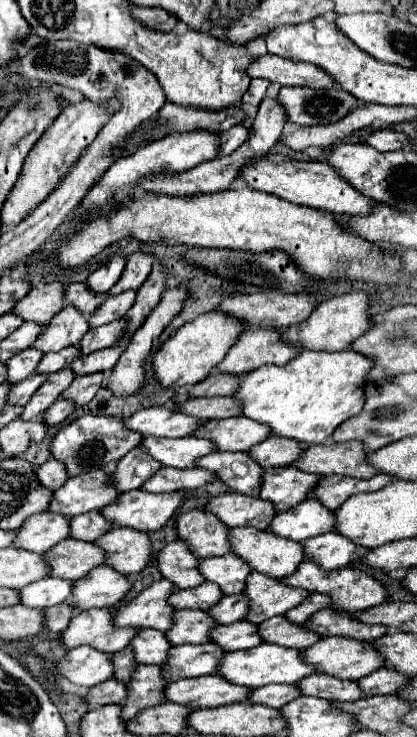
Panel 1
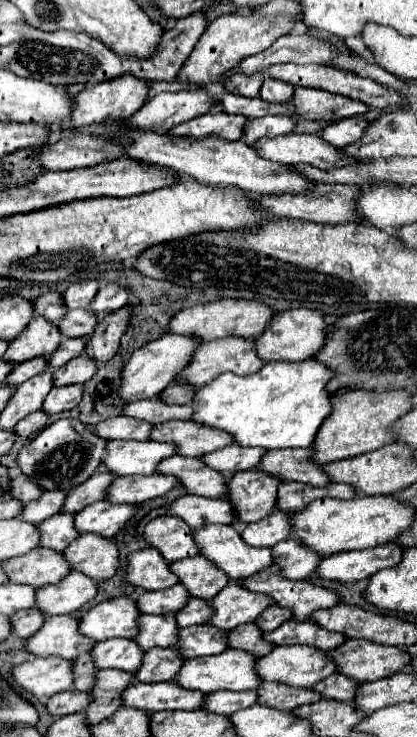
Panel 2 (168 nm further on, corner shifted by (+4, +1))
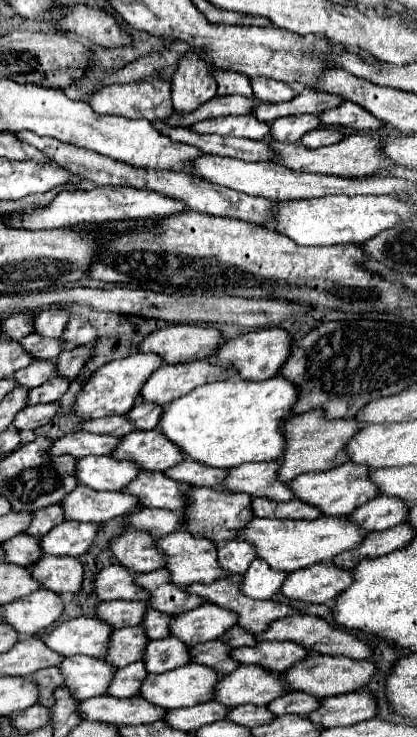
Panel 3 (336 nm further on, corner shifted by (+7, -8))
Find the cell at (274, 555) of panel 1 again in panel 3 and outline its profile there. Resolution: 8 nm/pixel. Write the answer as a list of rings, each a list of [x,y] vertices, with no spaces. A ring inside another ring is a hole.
[[[185,529],[173,531],[157,539],[157,549],[165,555],[165,569],[171,573],[171,583],[177,587],[187,587],[189,583],[213,583],[215,579],[227,577],[217,563],[217,549],[209,539],[193,537]]]

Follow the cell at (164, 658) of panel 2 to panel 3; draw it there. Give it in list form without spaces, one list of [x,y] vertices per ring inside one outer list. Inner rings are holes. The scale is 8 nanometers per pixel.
[[[141,661],[121,667],[113,673],[113,681],[107,687],[107,695],[111,697],[133,697],[141,687],[141,679],[145,679],[147,671]]]

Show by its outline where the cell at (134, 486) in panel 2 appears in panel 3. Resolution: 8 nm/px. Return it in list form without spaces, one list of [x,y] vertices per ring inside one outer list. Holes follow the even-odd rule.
[[[85,485],[75,487],[61,501],[65,521],[105,523],[137,507],[137,499],[121,491],[93,491]]]

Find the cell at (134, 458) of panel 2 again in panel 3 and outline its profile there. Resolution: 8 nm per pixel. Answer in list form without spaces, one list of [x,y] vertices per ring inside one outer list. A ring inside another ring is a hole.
[[[109,455],[85,457],[77,461],[77,481],[95,491],[119,491],[139,473],[129,461],[117,461]]]

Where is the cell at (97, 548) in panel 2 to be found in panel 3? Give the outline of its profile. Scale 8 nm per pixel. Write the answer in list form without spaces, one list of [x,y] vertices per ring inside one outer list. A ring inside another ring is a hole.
[[[45,555],[31,565],[31,577],[47,591],[53,593],[77,593],[83,581],[83,565],[77,557],[53,557]]]

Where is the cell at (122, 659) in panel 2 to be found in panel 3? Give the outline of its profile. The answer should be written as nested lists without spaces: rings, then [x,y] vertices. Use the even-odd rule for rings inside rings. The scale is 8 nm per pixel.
[[[85,655],[63,659],[59,671],[63,675],[63,687],[69,689],[71,697],[77,701],[105,695],[115,673],[115,669],[103,659],[93,659]]]

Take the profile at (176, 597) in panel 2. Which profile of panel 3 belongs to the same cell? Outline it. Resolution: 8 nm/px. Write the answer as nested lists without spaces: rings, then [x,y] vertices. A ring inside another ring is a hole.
[[[101,601],[95,607],[93,617],[109,623],[113,629],[139,625],[143,621],[143,615],[147,611],[147,605],[143,601]]]

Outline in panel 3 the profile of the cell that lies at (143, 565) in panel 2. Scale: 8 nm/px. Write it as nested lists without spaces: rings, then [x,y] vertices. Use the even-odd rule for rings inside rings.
[[[109,565],[95,575],[93,593],[97,595],[99,601],[147,601],[149,593],[137,587],[133,583],[133,577],[135,575],[129,573],[127,569],[121,569],[119,565]]]

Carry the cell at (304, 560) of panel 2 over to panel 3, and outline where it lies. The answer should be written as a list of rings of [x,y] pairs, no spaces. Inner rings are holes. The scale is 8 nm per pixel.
[[[255,559],[245,571],[239,589],[243,595],[251,599],[269,599],[281,589],[285,577],[287,573],[273,571],[267,567],[267,563],[261,563],[261,559]]]

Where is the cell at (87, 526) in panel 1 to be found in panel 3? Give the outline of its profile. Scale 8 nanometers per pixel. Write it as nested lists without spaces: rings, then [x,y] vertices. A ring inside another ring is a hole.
[[[15,535],[13,539],[1,543],[3,553],[5,553],[5,563],[15,563],[21,567],[31,567],[33,563],[37,563],[43,555],[41,555],[41,547],[39,547],[39,539],[31,537],[31,535]]]

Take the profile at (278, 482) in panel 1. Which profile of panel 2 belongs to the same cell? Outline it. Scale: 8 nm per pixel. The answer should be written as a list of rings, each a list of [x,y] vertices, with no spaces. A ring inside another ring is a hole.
[[[260,470],[236,472],[228,480],[228,500],[242,522],[258,522],[276,510],[276,490],[280,478],[260,474]]]

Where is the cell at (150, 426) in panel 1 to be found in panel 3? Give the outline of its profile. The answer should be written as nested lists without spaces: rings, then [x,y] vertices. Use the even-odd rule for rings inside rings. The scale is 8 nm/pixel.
[[[85,431],[69,433],[53,441],[49,455],[73,455],[75,459],[87,455],[109,455],[117,447],[119,439],[113,435],[93,435]]]

